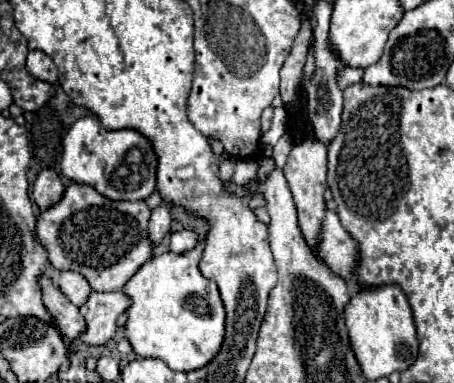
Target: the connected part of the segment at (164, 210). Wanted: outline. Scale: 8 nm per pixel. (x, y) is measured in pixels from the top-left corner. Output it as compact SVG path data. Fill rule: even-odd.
M162 202L158 208L152 210L150 222L148 222L148 238L154 246L162 242L162 238L170 232L170 204Z

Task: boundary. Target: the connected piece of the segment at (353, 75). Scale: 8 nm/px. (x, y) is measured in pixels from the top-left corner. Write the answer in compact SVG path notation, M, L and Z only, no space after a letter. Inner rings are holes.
M346 68L346 70L340 70L340 72L338 72L338 76L336 76L338 86L344 90L346 86L360 82L360 80L362 80L362 74L364 74L364 72L362 72L362 68Z

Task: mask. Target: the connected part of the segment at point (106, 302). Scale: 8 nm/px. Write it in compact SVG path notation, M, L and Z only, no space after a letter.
M92 292L80 308L88 330L80 336L86 344L104 344L116 332L116 320L130 308L130 296L124 292Z

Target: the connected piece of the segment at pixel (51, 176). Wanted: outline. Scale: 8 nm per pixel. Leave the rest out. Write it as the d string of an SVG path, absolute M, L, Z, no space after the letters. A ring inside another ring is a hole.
M42 170L34 182L32 198L38 204L38 208L44 212L60 202L64 194L64 184L60 182L58 174L54 170Z

